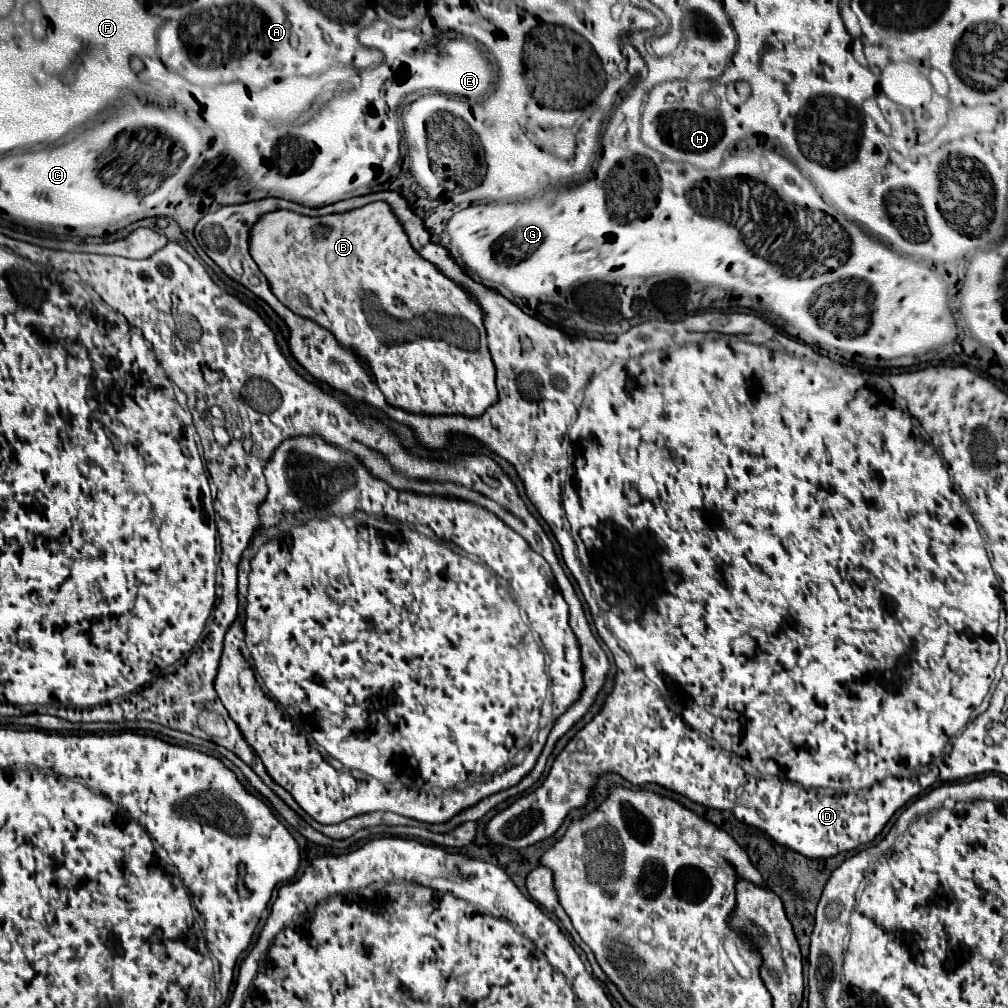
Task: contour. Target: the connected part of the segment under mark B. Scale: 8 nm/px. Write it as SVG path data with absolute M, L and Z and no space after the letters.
M372 202L362 206L362 208L348 210L348 212L342 212L342 214L330 214L330 216L302 216L302 214L296 214L296 212L290 212L290 210L268 212L252 228L250 254L252 254L254 262L258 264L258 268L262 270L262 274L266 274L274 296L284 306L288 306L292 312L296 312L300 316L306 316L306 318L312 318L314 322L320 322L320 326L332 330L332 334L336 334L336 338L340 338L340 342L344 342L346 346L352 346L352 350L360 350L360 354L364 354L364 358L368 358L368 364L372 366L372 372L376 374L376 382L378 382L380 390L384 392L388 404L400 406L404 410L412 410L412 412L418 412L418 414L466 414L466 416L476 416L476 414L484 414L484 410L488 406L492 406L492 402L496 402L496 384L494 384L496 370L494 370L492 358L488 354L486 330L484 330L484 324L482 324L484 314L480 314L480 308L476 308L476 302L472 302L464 294L464 290L460 290L458 284L452 284L452 280L444 278L430 262L424 260L412 248L400 220L396 218L396 214L392 214L392 210L386 202Z

